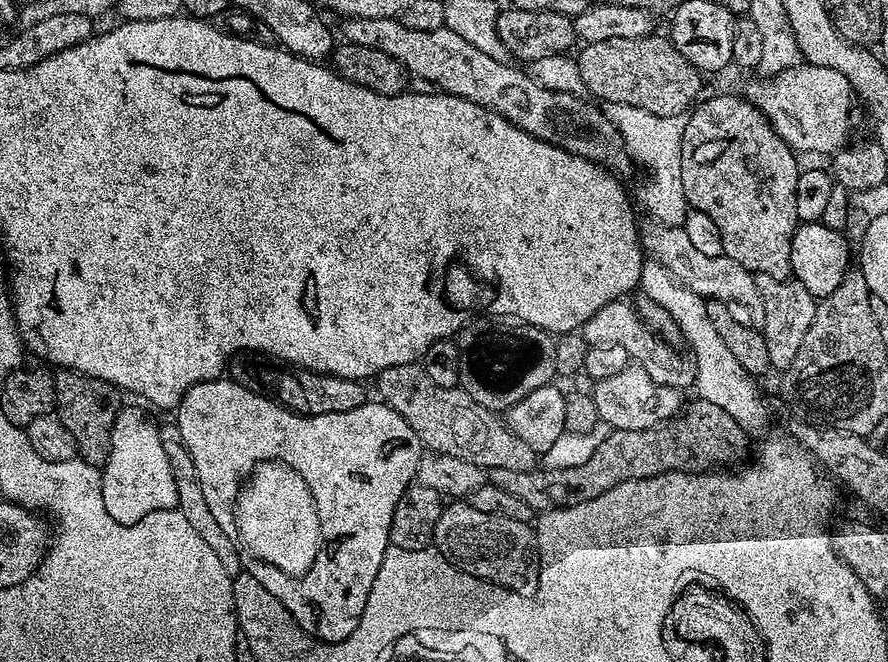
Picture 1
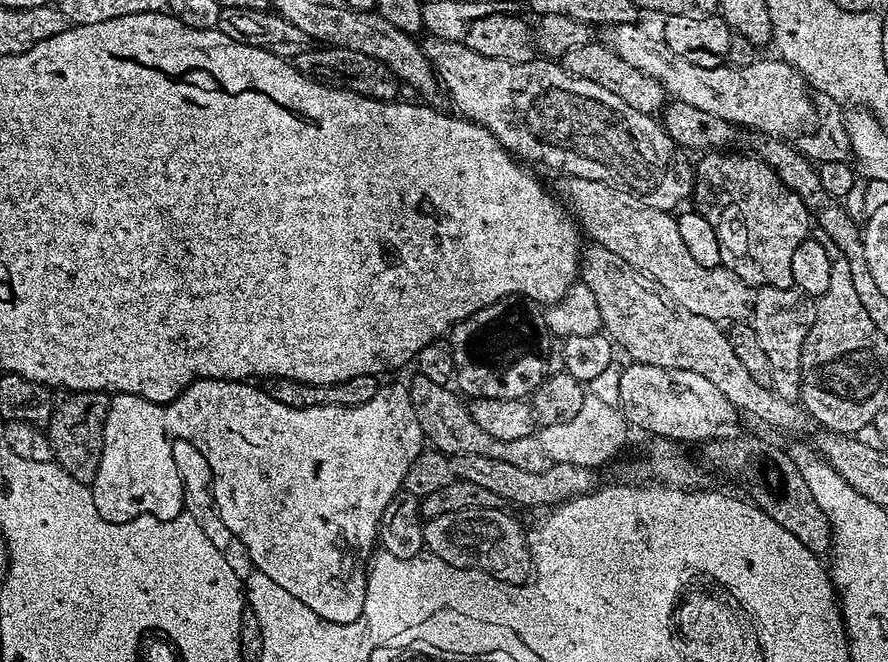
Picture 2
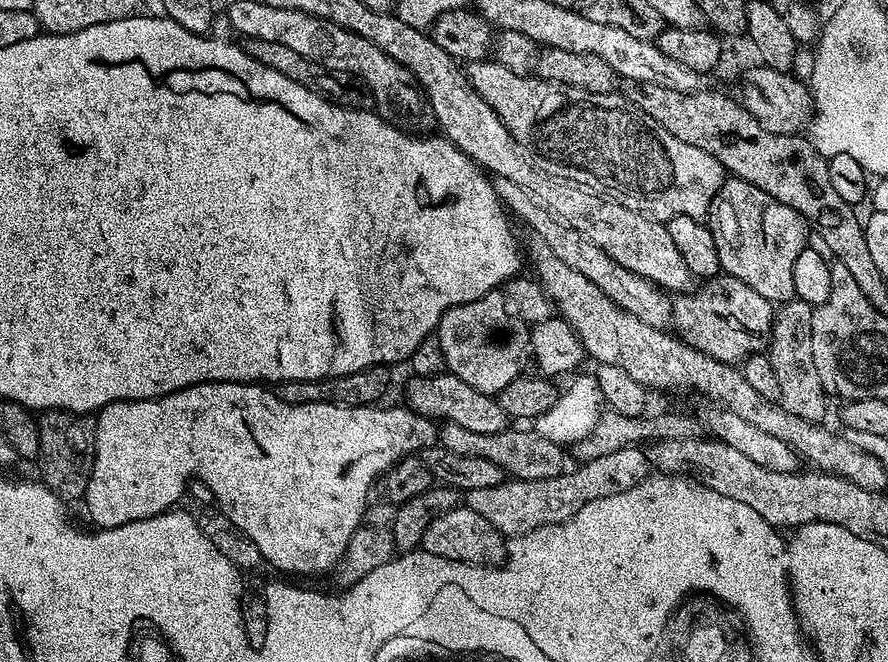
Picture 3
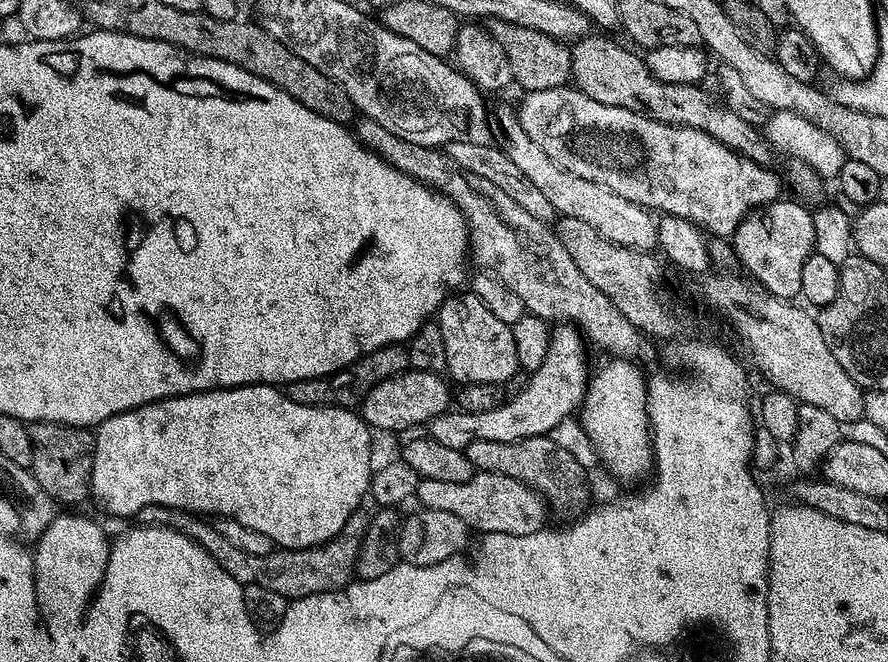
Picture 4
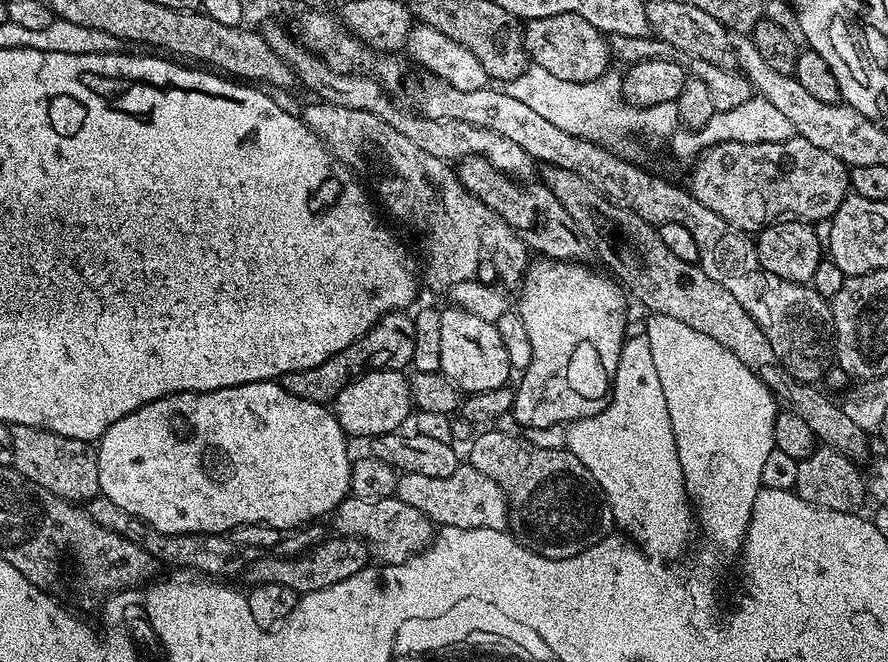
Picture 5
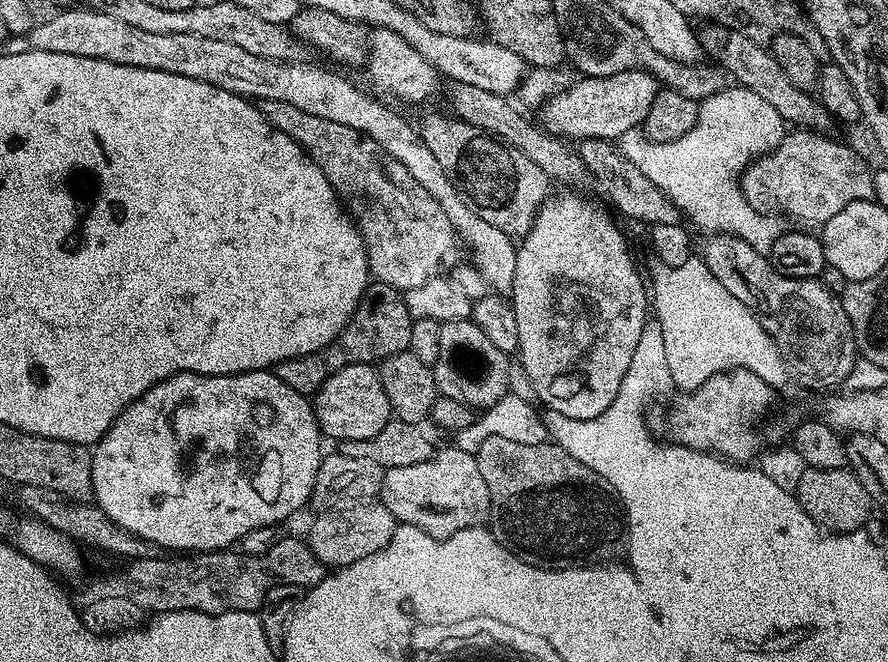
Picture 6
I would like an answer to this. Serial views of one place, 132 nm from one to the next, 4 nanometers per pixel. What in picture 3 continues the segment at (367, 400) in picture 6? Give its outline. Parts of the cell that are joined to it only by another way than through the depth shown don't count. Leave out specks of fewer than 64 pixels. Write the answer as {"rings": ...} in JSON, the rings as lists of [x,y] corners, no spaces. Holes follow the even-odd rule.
{"rings":[[[447,370],[439,372],[437,376],[412,376],[409,381],[404,388],[403,403],[427,420],[457,424],[465,430],[475,430],[477,434],[498,434],[509,427],[510,418],[506,410],[502,410],[496,396],[474,390],[474,386],[462,382],[462,378],[453,376]]]}

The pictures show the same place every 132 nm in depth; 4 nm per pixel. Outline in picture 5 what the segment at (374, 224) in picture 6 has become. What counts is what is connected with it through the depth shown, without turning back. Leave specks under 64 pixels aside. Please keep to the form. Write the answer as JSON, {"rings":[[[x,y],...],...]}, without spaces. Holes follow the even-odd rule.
{"rings":[[[312,102],[302,111],[304,125],[322,141],[357,177],[366,181],[367,187],[378,197],[378,204],[400,224],[420,235],[420,248],[424,251],[422,280],[434,291],[450,290],[458,282],[481,280],[497,286],[519,285],[530,263],[530,249],[523,238],[510,227],[486,202],[482,202],[466,186],[462,186],[457,169],[449,161],[426,154],[406,134],[398,134],[390,122],[382,122],[378,114],[366,110],[350,110],[346,106],[327,102]]]}

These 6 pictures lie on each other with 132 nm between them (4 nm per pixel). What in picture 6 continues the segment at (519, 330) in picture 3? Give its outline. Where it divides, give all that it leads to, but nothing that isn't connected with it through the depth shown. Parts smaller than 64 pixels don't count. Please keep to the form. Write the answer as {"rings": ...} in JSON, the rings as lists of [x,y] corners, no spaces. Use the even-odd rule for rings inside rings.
{"rings":[[[446,320],[440,325],[442,335],[438,362],[434,365],[436,391],[454,402],[462,402],[473,410],[487,410],[510,392],[509,353],[498,350],[479,326],[467,320]]]}

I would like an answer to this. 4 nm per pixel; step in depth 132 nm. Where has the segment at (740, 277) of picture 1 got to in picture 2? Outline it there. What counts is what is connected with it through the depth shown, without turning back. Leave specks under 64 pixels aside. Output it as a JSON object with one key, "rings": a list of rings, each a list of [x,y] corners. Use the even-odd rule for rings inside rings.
{"rings":[[[569,176],[561,181],[559,195],[583,235],[591,243],[600,244],[606,250],[618,254],[618,258],[630,262],[634,270],[654,278],[658,286],[665,288],[670,298],[674,298],[679,308],[690,310],[690,314],[702,314],[702,318],[717,322],[751,321],[756,301],[755,291],[729,268],[707,268],[694,262],[690,250],[686,250],[682,242],[682,234],[678,234],[678,222],[672,212],[650,210],[640,204],[633,204],[627,196],[606,186],[606,182],[594,182],[577,176]]]}

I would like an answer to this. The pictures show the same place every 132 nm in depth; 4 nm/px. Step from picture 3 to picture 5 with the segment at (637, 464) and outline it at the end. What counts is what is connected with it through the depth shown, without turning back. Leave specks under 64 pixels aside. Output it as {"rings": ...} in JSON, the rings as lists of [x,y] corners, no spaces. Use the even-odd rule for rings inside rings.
{"rings":[[[470,466],[456,468],[450,478],[426,478],[426,474],[405,472],[397,479],[395,495],[406,502],[406,506],[422,510],[422,514],[430,517],[436,526],[489,528],[499,532],[508,528],[508,499],[502,494],[498,482]]]}

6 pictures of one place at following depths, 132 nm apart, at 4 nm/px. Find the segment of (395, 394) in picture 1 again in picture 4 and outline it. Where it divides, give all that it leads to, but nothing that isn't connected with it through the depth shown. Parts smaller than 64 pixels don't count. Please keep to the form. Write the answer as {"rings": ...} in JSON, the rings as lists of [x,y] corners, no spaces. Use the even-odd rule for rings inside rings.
{"rings":[[[551,435],[535,436],[534,438],[522,438],[518,442],[470,442],[470,446],[464,449],[466,458],[470,458],[473,469],[481,472],[493,472],[494,474],[506,474],[518,482],[522,482],[527,488],[532,488],[543,496],[549,509],[560,516],[565,516],[568,522],[575,521],[589,511],[588,504],[588,476],[589,473],[578,464],[573,457],[561,446],[555,444]]]}

